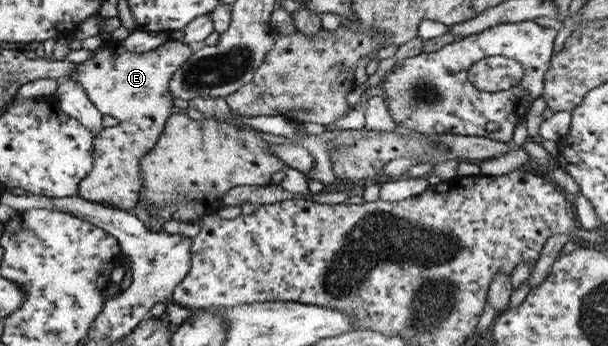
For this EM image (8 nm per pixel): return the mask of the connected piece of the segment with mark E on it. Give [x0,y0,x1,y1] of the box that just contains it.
[67,38,193,211]

